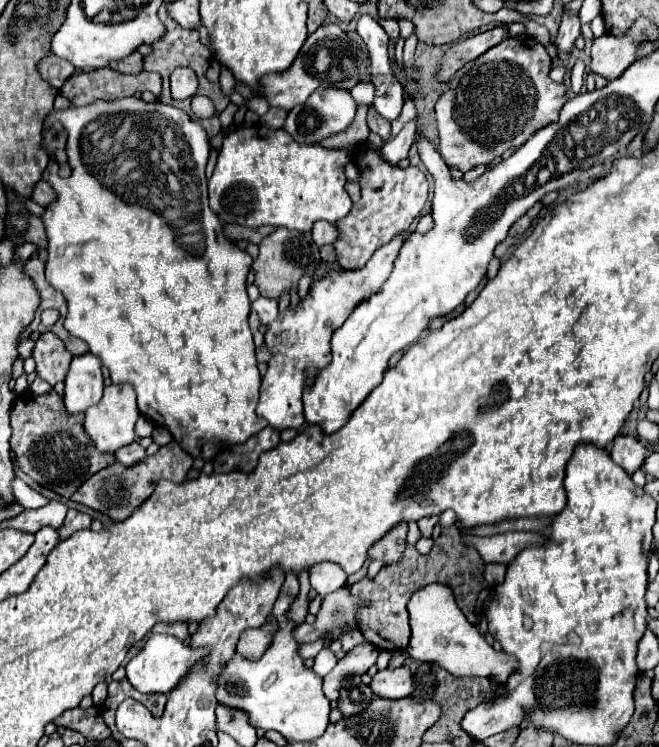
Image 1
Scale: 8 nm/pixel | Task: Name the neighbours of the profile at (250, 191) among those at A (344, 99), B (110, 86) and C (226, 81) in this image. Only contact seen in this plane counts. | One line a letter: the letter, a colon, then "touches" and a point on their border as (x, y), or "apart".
A: touches (297, 141)
B: apart
C: apart

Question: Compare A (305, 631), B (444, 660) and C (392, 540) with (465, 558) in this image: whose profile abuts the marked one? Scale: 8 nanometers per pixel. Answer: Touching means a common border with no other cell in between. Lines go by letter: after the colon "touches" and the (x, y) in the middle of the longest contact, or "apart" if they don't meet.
A: touches (362, 606)
B: touches (454, 601)
C: touches (400, 556)

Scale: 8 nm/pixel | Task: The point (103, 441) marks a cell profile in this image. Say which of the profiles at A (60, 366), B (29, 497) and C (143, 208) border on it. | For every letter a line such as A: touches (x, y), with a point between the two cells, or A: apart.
A: apart
B: apart
C: touches (134, 391)

